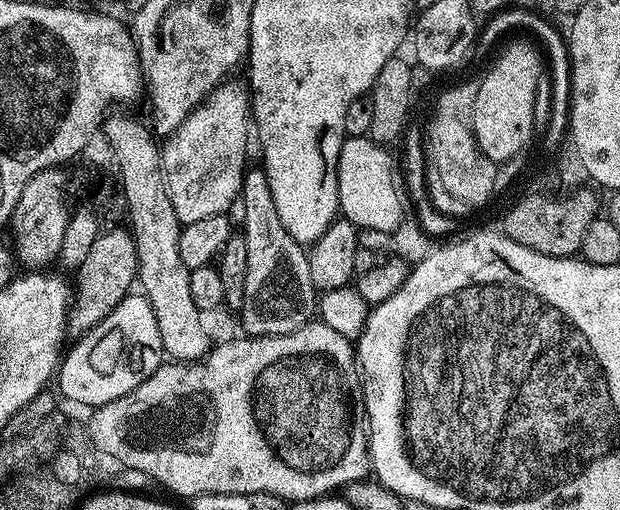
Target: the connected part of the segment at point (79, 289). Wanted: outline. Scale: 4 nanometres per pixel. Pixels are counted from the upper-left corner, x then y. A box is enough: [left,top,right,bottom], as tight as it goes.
[67,227,139,338]

